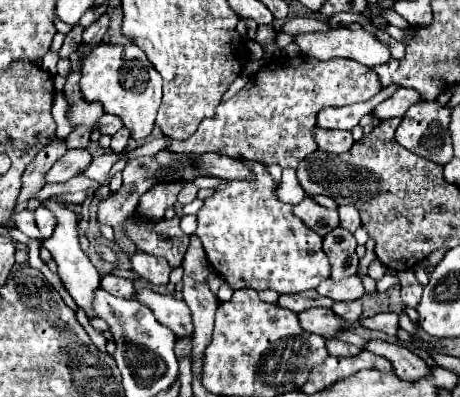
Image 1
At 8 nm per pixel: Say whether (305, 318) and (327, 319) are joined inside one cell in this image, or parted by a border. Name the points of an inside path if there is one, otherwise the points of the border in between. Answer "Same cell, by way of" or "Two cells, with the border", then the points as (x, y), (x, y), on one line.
Same cell, by way of (316, 318)

